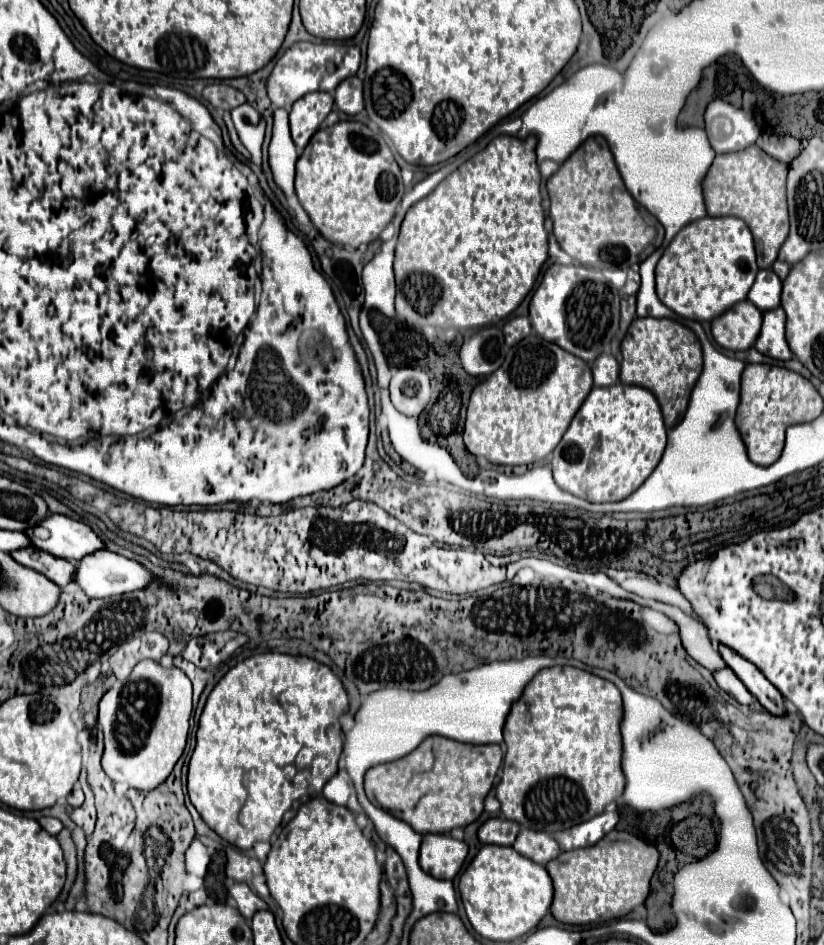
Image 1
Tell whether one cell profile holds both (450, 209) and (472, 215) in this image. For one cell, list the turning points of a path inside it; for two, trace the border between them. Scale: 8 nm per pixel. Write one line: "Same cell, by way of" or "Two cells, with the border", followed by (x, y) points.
Same cell, by way of (461, 216)

